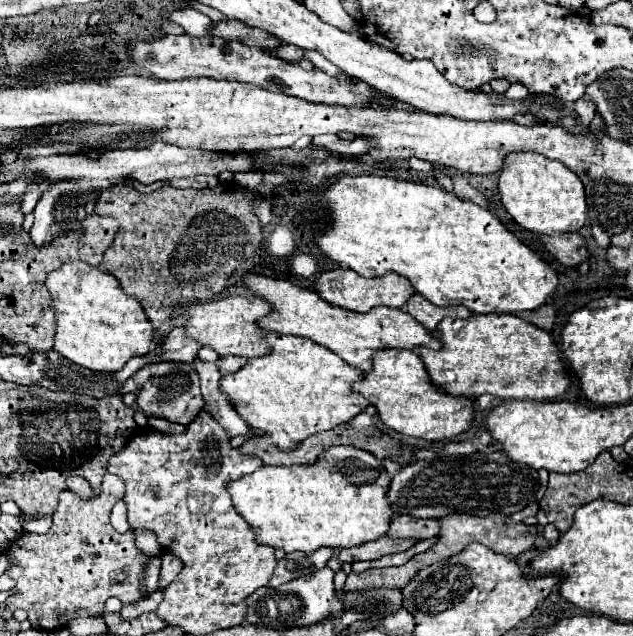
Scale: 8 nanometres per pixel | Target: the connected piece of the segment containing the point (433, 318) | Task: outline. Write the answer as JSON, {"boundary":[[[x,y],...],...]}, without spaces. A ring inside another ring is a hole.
{"boundary":[[[413,295],[407,301],[407,313],[413,315],[421,325],[425,325],[425,329],[433,331],[439,321],[443,317],[457,317],[457,319],[465,319],[467,315],[471,315],[471,311],[467,307],[461,305],[451,305],[451,307],[437,307],[433,303],[429,303],[423,295]]]}

